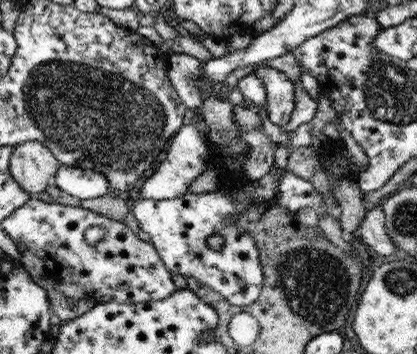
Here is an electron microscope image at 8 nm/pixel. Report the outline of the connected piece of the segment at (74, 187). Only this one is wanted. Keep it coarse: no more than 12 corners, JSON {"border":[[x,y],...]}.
{"border":[[60,165],[53,180],[81,201],[112,193],[107,176]]}

